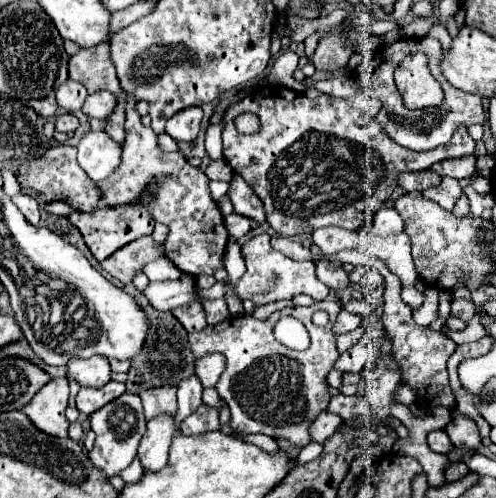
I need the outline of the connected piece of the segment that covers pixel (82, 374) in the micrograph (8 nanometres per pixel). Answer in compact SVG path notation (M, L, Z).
M72 357L68 361L68 375L76 379L80 385L102 387L110 381L110 363L106 357Z

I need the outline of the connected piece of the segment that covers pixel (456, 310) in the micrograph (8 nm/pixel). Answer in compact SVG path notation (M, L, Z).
M454 299L452 301L452 311L450 311L450 317L458 317L462 321L470 321L476 313L476 305L470 301L470 299Z

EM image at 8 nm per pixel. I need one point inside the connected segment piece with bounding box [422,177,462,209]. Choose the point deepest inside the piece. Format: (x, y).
(446, 194)

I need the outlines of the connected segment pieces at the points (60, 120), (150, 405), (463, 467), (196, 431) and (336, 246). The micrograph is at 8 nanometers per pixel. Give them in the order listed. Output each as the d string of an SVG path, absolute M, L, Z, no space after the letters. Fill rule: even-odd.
M60 113L56 117L56 131L70 133L70 131L76 131L76 127L78 127L78 117L74 117L72 113Z
M158 387L158 389L146 389L140 393L146 419L152 419L160 413L176 413L176 387Z
M462 459L452 461L452 463L448 465L448 469L446 469L446 481L458 481L458 479L466 477L468 473L470 473L470 469L468 469L468 465L466 465Z
M202 403L200 409L196 409L190 417L186 417L186 421L182 421L180 425L180 433L190 437L200 437L208 431L218 431L218 429L220 429L220 413L218 409L206 403Z
M322 227L312 231L312 241L322 249L324 255L342 251L342 249L354 249L356 247L356 233L338 229L338 227Z

